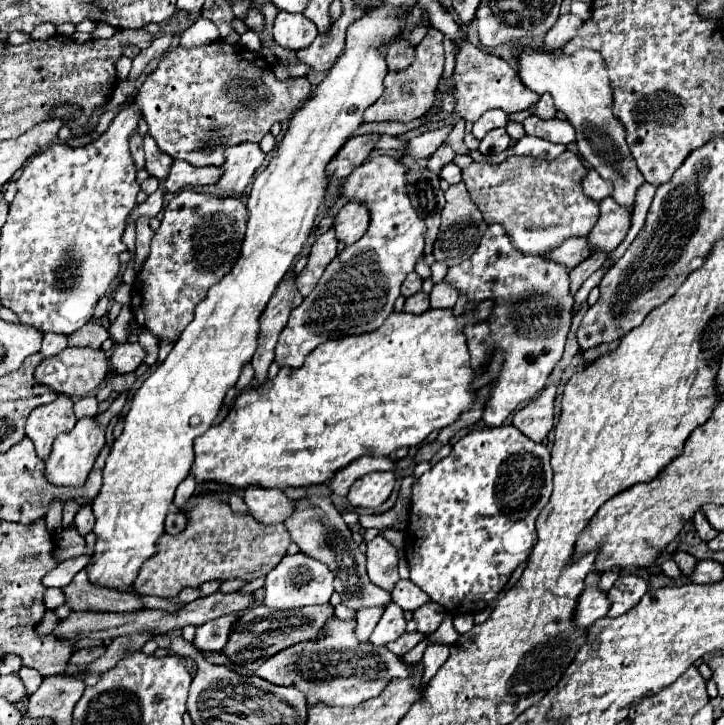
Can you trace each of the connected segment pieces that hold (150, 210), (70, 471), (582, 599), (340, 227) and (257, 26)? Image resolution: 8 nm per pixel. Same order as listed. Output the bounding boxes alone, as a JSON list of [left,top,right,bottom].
[[127,188,165,222],[45,418,105,488],[571,586,609,628],[333,202,367,246],[245,8,263,34]]

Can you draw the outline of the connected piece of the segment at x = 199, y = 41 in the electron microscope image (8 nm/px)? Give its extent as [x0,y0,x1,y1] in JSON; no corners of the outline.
[179,18,219,48]

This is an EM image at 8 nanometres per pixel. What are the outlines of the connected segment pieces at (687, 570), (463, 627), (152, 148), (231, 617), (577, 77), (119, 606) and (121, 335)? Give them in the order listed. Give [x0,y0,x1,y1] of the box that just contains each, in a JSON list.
[[673,552,697,574],[455,614,473,634],[143,134,173,180],[191,614,239,652],[517,48,645,210],[63,568,143,612],[109,306,133,344]]

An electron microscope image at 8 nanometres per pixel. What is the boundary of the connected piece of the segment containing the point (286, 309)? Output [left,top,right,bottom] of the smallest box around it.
[251,270,303,386]

